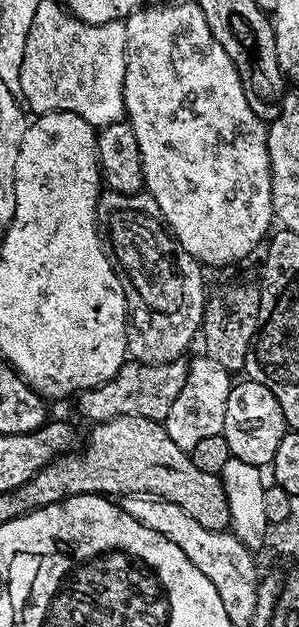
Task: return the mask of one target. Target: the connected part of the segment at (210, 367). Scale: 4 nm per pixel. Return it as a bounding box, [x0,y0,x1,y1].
[165,356,233,451]

